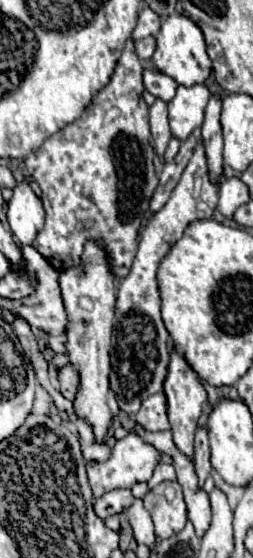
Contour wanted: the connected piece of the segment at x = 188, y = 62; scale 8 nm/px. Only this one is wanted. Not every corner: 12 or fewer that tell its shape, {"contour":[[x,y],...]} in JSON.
{"contour":[[168,16],[150,58],[182,86],[202,84],[212,62],[200,28]]}

